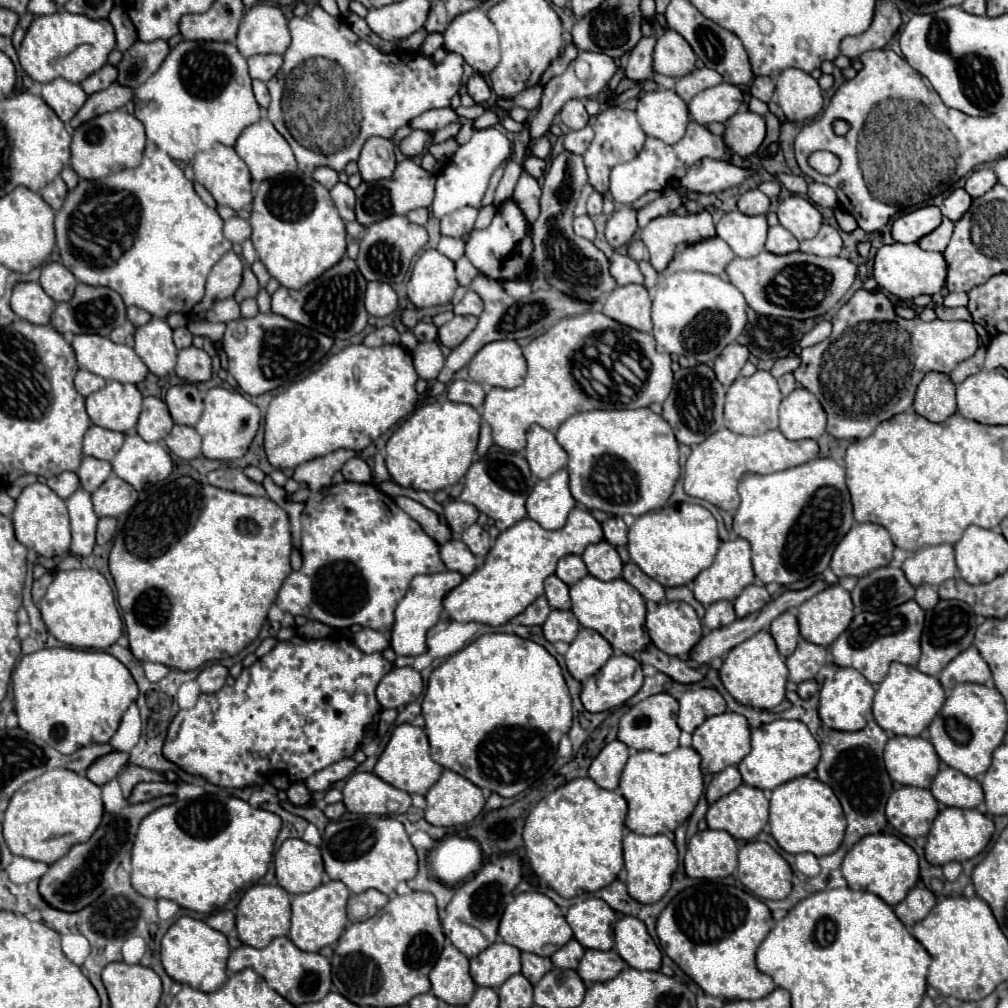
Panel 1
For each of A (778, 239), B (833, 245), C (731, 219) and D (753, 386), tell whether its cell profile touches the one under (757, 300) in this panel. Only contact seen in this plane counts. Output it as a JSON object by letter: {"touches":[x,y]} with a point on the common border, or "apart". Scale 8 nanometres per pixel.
{"A":{"touches":[780,253]},"B":{"touches":[818,255]},"C":{"touches":[749,257]},"D":"apart"}

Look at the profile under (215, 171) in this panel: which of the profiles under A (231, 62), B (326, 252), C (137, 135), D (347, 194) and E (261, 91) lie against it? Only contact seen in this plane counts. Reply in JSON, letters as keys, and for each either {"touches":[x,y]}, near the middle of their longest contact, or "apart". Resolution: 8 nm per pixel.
{"A":{"touches":[209,148]},"B":{"touches":[252,201]},"C":"apart","D":"apart","E":"apart"}

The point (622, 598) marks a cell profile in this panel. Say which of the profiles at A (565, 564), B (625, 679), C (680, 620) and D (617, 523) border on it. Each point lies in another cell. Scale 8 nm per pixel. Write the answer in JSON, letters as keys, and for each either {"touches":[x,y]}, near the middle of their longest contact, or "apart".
{"A":{"touches":[579,579]},"B":{"touches":[626,653]},"C":{"touches":[644,626]},"D":"apart"}

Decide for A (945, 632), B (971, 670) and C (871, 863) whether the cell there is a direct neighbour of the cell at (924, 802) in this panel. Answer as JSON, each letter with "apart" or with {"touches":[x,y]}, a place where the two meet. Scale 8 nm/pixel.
{"A":"apart","B":"apart","C":{"touches":[900,835]}}

